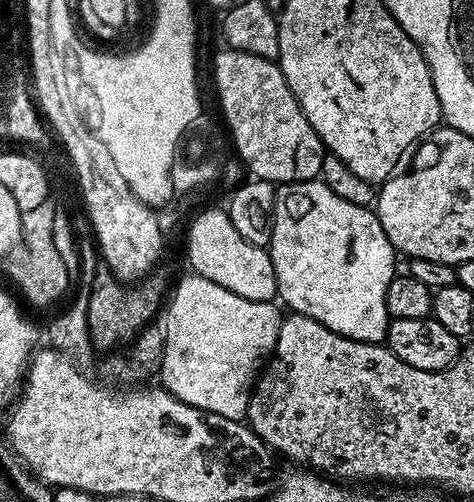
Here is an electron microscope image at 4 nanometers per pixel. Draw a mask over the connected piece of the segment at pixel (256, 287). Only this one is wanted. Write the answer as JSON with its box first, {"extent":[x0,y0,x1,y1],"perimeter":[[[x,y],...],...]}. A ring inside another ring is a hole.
{"extent":[186,207,277,302],"perimeter":[[[210,207],[202,211],[190,223],[190,232],[186,235],[186,255],[190,258],[193,274],[203,275],[208,281],[236,293],[236,297],[248,297],[248,301],[271,302],[277,296],[276,273],[270,260],[267,248],[252,245],[252,241],[244,241],[240,233],[236,233],[236,225],[232,225],[229,210]]]}

